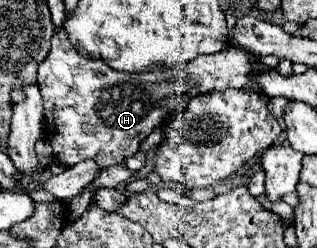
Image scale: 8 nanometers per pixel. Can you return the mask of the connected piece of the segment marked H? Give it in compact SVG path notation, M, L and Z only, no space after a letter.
M59 28L51 38L51 50L47 58L39 64L37 70L37 82L41 82L43 92L47 140L51 142L53 158L63 166L75 166L77 162L85 160L99 162L99 166L123 164L125 158L139 150L139 144L153 132L153 128L161 124L163 116L175 110L183 110L189 98L229 86L255 90L255 86L247 82L247 76L251 72L257 72L257 68L253 66L253 56L241 48L227 48L219 54L201 54L185 68L167 66L167 70L163 70L163 66L155 66L155 70L147 74L123 74L111 70L105 62L99 62L99 58L83 58L83 54L79 54L79 50L75 50L75 44L67 38L67 30Z

